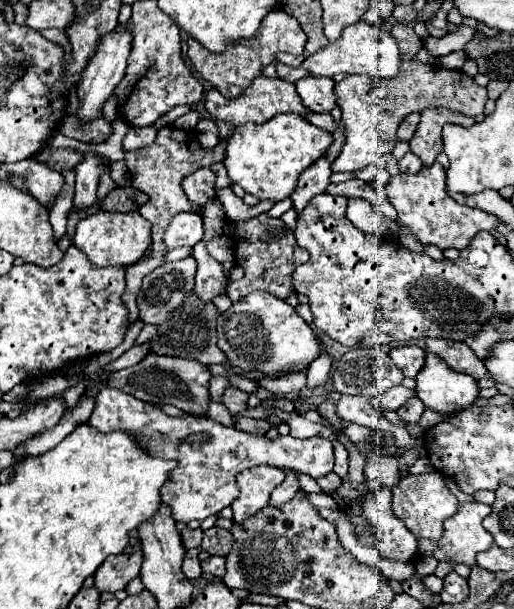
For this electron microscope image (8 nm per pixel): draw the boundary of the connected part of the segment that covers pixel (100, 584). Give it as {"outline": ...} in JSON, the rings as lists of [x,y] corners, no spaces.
{"outline":[[[119,553],[109,557],[97,571],[95,571],[95,589],[97,591],[119,591],[135,579],[141,571],[143,555],[141,553]]]}

